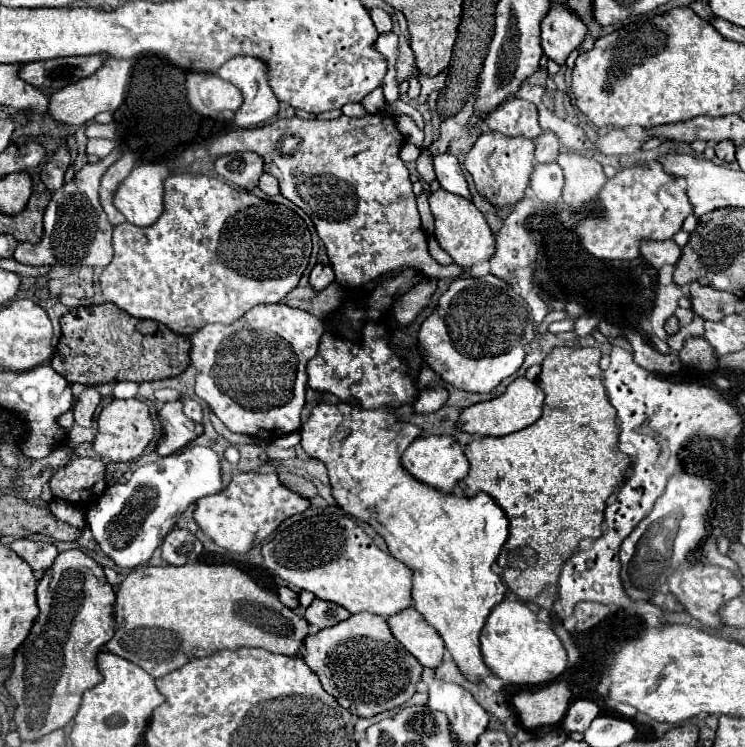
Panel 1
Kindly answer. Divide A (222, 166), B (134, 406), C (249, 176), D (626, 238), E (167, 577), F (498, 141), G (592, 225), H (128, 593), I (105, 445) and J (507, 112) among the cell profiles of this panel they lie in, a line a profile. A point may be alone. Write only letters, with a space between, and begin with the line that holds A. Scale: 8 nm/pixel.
A C
B I
D G
E H
F
J

